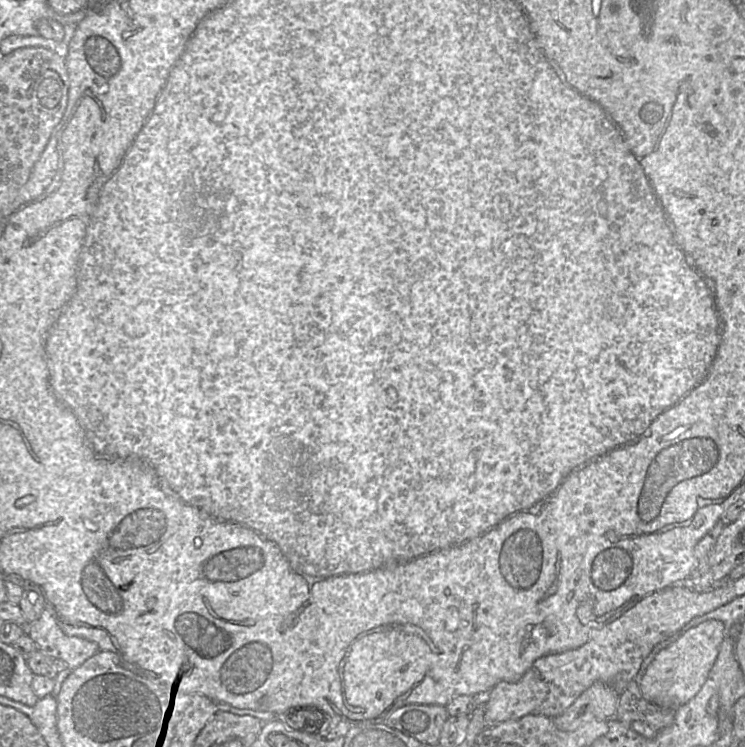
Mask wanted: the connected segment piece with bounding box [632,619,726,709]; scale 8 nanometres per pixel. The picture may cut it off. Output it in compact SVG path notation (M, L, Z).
M706 620L683 632L677 640L660 650L645 671L640 669L636 680L642 696L662 708L676 709L693 698L703 686L726 636L724 624Z

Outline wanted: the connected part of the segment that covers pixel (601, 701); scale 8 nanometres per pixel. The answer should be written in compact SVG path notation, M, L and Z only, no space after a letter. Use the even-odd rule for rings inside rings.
M595 682L564 712L552 718L553 723L561 731L572 731L580 724L594 719L610 720L617 711L618 698L619 694L612 686Z

